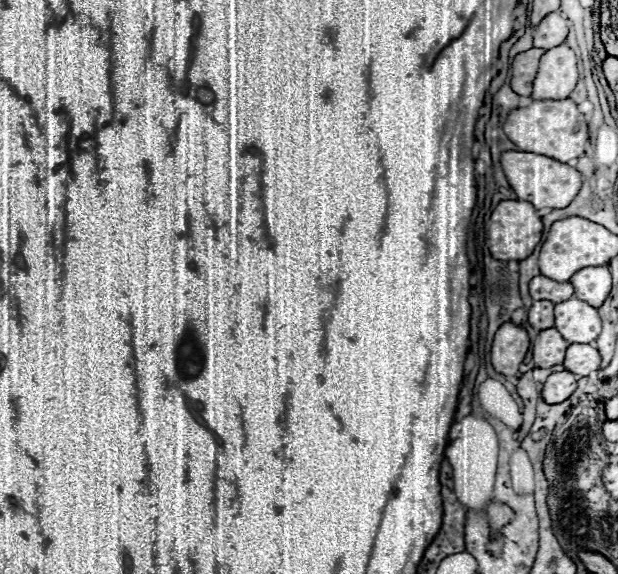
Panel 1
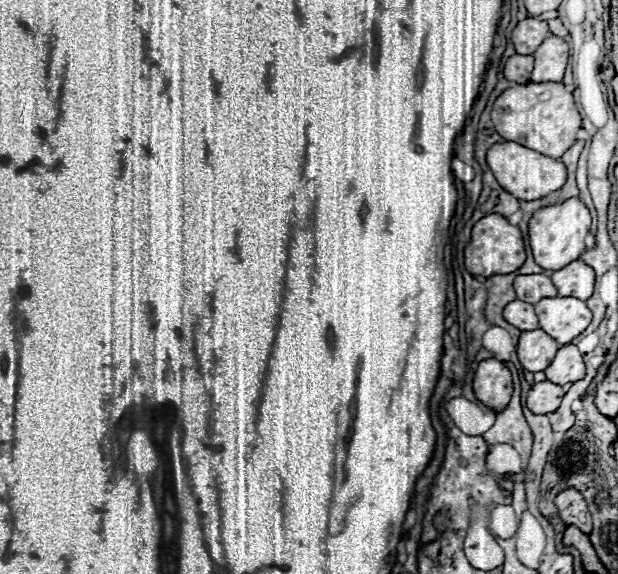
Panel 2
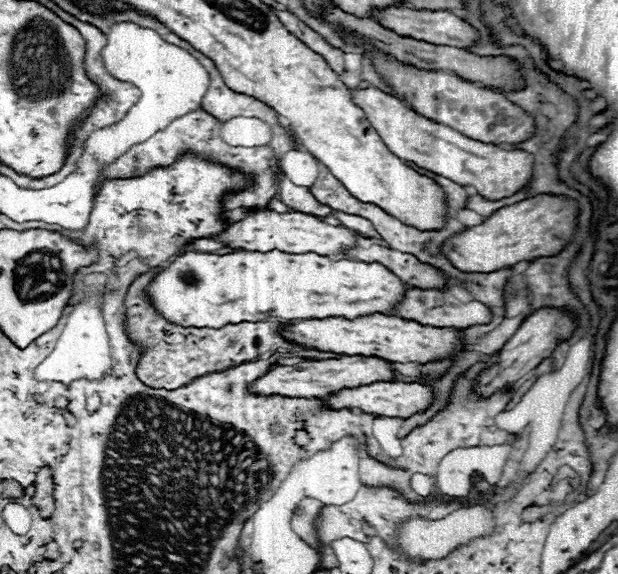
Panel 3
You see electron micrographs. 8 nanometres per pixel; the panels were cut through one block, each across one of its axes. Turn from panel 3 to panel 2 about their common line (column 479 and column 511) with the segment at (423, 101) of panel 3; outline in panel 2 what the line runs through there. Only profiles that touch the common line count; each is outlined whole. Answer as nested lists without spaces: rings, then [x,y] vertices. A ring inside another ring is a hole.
[[[562,82],[512,84],[496,98],[492,108],[492,122],[504,140],[518,142],[552,158],[560,158],[574,144],[576,132],[582,126],[572,92],[568,92]]]

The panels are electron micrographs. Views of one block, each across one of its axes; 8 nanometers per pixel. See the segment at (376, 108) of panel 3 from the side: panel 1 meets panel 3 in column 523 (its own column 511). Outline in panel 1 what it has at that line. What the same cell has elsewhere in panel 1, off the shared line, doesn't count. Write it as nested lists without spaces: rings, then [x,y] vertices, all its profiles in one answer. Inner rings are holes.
[[[502,152],[500,164],[504,170],[506,180],[510,182],[512,190],[516,192],[518,200],[530,202],[536,210],[540,208],[566,208],[582,186],[582,176],[576,168],[552,160],[548,156],[538,156],[530,152]]]

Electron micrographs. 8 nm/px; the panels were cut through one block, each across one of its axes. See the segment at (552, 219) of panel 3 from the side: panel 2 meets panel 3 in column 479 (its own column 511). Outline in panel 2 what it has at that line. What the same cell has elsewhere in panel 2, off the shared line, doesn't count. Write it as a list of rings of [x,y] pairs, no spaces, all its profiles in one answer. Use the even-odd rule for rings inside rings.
[[[500,214],[486,216],[478,220],[472,228],[472,238],[464,246],[464,266],[474,274],[474,276],[496,276],[496,274],[510,274],[518,270],[526,260],[524,254],[524,240],[522,234],[516,226],[508,224],[508,220]]]

